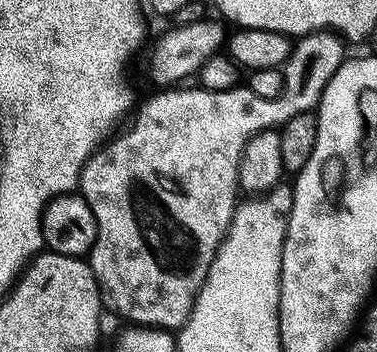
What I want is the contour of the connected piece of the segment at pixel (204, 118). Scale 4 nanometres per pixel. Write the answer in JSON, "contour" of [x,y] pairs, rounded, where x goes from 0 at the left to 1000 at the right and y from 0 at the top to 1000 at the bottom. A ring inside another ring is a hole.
{"contour":[[[875,88],[790,108],[756,188],[751,270],[721,287],[676,276],[655,247],[594,264],[560,264],[536,247],[424,261],[424,276],[371,304],[369,324],[363,310],[358,347],[337,369],[329,364],[233,455],[210,494],[210,537],[257,622],[263,665],[236,739],[286,892],[308,889],[347,912],[337,918],[350,926],[382,935],[475,940],[485,932],[515,889],[568,736],[623,631],[623,557],[639,548],[634,469],[650,418],[676,381],[706,366],[737,369],[788,327],[844,313],[846,284],[883,213],[923,170],[918,136],[910,108]]]}

